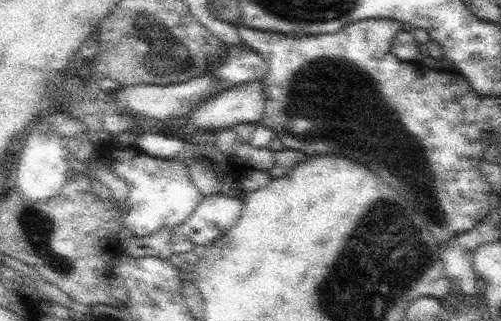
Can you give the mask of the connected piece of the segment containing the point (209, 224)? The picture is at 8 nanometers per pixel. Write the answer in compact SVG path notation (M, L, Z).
M227 194L205 196L179 229L193 241L193 246L209 245L237 223L241 218L243 205L243 200Z

